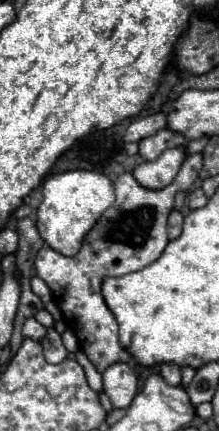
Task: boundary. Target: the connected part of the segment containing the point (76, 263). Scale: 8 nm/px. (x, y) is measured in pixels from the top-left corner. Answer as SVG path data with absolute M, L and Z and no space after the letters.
M190 155L178 171L176 179L164 189L146 189L132 177L132 173L122 173L114 183L114 205L102 213L92 231L84 237L82 247L74 257L66 257L48 245L44 245L36 255L36 275L52 289L54 303L60 307L64 319L68 323L78 323L68 327L72 327L74 335L78 337L80 349L100 373L112 363L132 361L132 355L118 343L118 333L114 333L116 321L106 301L102 299L102 281L106 277L120 277L132 271L140 271L162 255L170 241L166 223L170 211L174 209L174 197L176 193L188 191L192 187L192 183L198 179L200 167L202 155Z

